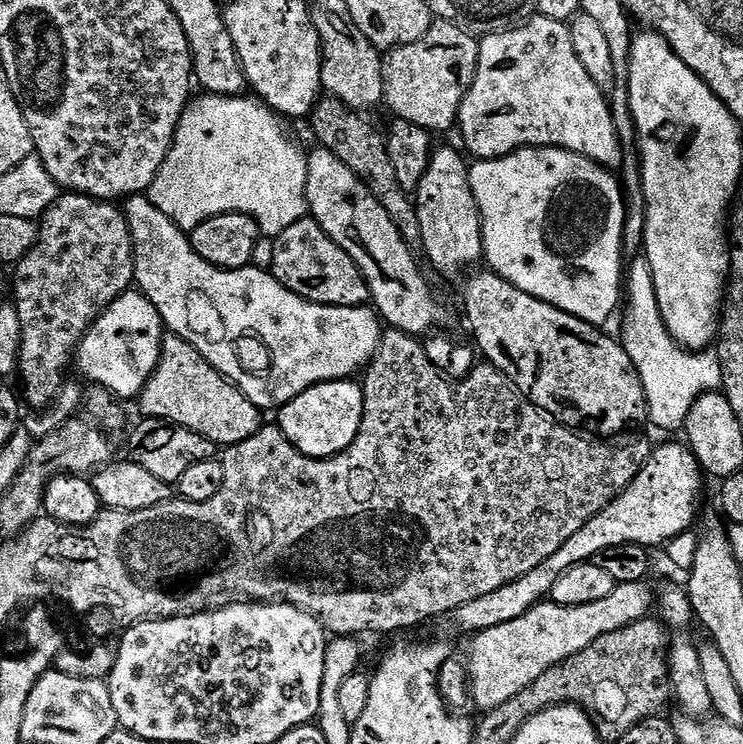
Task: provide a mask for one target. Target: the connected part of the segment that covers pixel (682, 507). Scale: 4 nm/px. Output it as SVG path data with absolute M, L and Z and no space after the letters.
M687 443L664 444L653 447L652 455L642 466L642 470L626 486L622 494L618 494L601 512L594 514L574 538L570 538L546 562L534 566L530 574L522 574L514 582L493 590L490 594L482 594L482 598L474 598L474 602L466 602L451 613L453 620L462 631L475 634L482 630L490 630L494 626L502 626L502 622L514 622L514 618L522 618L528 608L551 597L554 582L566 570L579 564L595 561L602 550L610 550L610 546L626 546L641 544L649 550L655 544L667 545L676 536L682 535L693 527L696 520L696 507L700 504L700 491L704 488L705 473L702 471L695 454Z

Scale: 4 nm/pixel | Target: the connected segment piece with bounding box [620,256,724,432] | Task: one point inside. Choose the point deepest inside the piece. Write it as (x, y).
(674, 377)

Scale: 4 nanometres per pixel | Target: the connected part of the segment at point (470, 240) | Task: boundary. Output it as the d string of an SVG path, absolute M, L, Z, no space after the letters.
M437 147L433 151L426 174L422 174L422 182L415 190L414 203L418 210L418 222L422 226L423 255L428 255L438 275L459 281L476 266L471 264L484 260L484 235L478 202L470 186L470 164L465 153L457 148Z

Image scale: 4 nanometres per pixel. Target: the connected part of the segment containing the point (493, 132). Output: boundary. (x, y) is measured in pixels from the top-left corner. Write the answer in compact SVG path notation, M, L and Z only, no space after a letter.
M539 14L533 17L533 20L520 22L525 24L517 23L499 32L489 32L480 40L476 73L468 93L464 95L458 121L458 132L460 128L467 155L476 160L497 160L525 146L561 148L590 158L609 170L623 169L625 149L614 126L609 97L598 88L594 78L586 74L582 58L578 58L574 50L569 25L565 21Z

